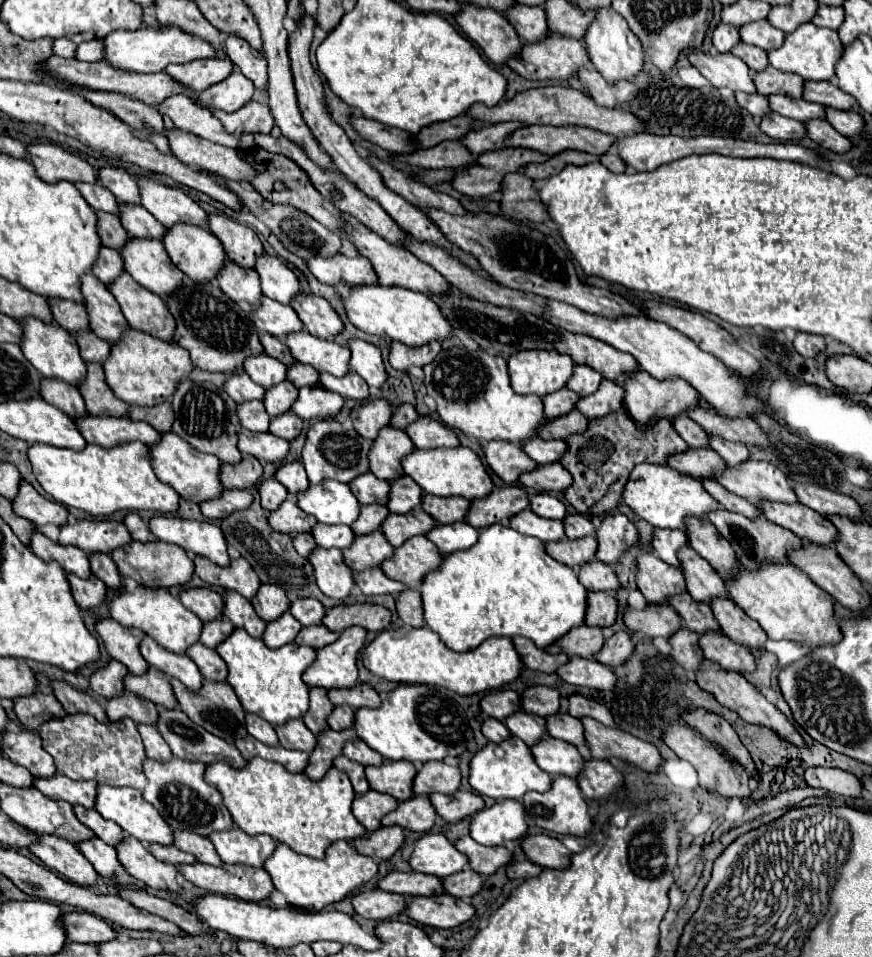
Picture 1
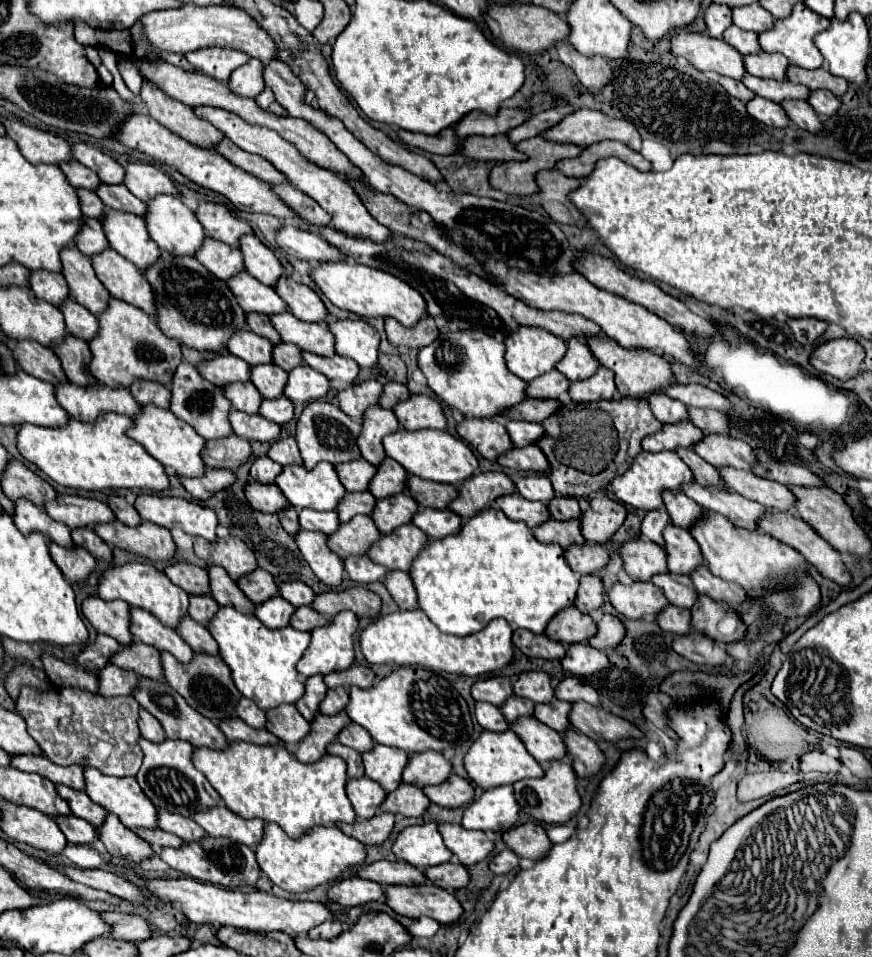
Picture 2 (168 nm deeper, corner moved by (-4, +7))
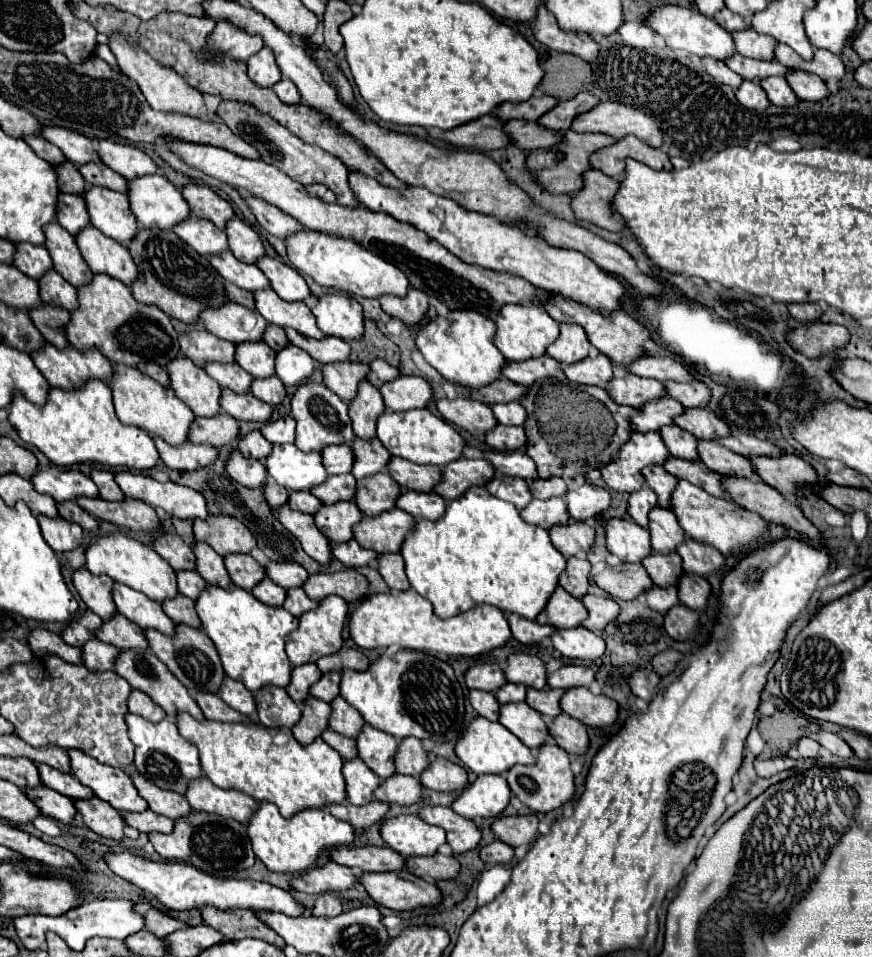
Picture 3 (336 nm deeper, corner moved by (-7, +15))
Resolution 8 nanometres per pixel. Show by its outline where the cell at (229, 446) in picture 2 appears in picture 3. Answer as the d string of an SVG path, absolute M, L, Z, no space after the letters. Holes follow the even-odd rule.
M218 413L218 417L196 417L190 423L188 439L192 443L208 443L212 447L222 447L238 439L238 423L228 413Z

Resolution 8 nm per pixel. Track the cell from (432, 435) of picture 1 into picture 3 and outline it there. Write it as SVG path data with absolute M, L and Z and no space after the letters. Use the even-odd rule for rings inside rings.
M400 375L394 381L386 381L380 387L384 405L390 411L408 411L426 407L432 397L432 389L426 379L418 375Z

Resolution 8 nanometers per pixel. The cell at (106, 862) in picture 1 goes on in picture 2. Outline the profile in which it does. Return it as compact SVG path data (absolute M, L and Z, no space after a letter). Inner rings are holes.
M55 817L57 825L73 845L91 845L99 839L99 831L79 817Z

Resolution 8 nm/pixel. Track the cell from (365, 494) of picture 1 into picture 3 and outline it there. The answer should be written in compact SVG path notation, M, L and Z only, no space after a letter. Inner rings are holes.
M326 445L322 449L322 463L330 475L350 473L350 465L354 465L354 453L350 453L348 445Z

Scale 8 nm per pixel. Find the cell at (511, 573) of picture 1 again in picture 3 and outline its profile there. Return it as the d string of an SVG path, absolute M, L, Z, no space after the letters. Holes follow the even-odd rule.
M484 487L468 489L458 497L458 501L448 503L446 513L438 521L418 519L412 533L404 539L400 553L404 557L410 585L432 603L434 613L442 619L454 617L482 603L526 619L536 619L536 615L546 607L550 593L558 587L558 575L566 567L566 559L558 549L554 549L546 529L526 523L514 505L492 497Z

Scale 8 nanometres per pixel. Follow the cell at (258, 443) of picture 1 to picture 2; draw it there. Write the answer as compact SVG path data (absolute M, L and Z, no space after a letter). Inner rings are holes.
M231 411L229 417L235 435L247 439L247 441L277 441L281 437L281 427L267 421L261 415L247 415L243 411Z

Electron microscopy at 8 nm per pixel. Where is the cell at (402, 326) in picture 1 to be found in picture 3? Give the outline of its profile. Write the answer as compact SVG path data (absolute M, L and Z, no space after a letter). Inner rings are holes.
M302 227L294 235L288 235L284 243L286 243L286 253L290 263L298 271L310 275L322 287L350 293L354 297L380 297L386 293L394 293L402 297L402 293L406 293L406 289L410 287L410 283L406 281L406 275L398 267L374 255L372 251L364 249L354 239L350 241L346 237L328 235L328 233Z

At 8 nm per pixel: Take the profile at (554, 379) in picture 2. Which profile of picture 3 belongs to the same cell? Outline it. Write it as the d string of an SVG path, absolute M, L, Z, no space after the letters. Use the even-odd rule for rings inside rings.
M540 355L526 361L506 361L502 375L518 385L532 385L538 379L554 377L558 367L558 361L554 361L550 355Z

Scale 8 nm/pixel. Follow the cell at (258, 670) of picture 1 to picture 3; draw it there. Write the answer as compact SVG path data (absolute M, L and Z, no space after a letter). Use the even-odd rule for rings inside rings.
M206 585L196 599L196 613L202 621L202 629L212 639L224 673L246 685L256 693L264 685L286 687L290 681L292 665L286 657L286 635L298 627L298 619L284 607L262 605L250 591L240 587L222 589Z

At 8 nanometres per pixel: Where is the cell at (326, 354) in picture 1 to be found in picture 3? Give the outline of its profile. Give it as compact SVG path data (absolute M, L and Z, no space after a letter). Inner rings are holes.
M258 289L254 291L254 303L256 303L256 311L268 323L274 323L280 327L292 327L312 339L324 337L324 333L316 327L312 311L302 301L290 303L280 299L272 289Z

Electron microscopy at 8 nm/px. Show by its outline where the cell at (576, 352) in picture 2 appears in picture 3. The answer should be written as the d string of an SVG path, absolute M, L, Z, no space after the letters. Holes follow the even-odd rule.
M560 323L560 337L546 349L550 357L554 357L562 365L570 365L588 357L590 341L580 325Z

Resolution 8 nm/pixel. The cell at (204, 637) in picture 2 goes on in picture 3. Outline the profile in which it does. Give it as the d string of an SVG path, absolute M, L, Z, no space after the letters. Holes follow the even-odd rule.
M178 593L176 597L172 599L166 599L162 601L162 609L164 613L174 621L174 623L184 623L184 625L190 625L194 629L200 629L200 621L198 621L198 615L194 613L194 601L190 601L186 595Z

